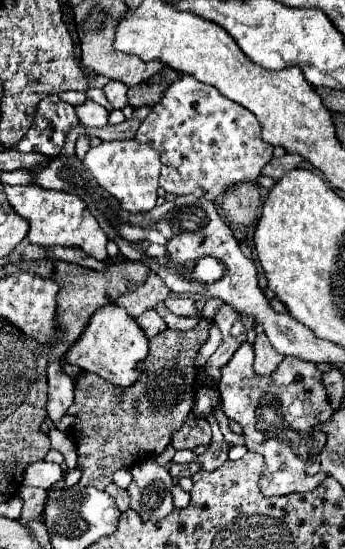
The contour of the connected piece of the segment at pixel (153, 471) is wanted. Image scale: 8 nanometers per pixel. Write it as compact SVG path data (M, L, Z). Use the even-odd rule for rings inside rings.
M149 458L137 464L133 470L133 482L127 488L131 494L131 508L143 520L159 520L165 518L173 510L171 488L173 480L169 472Z

